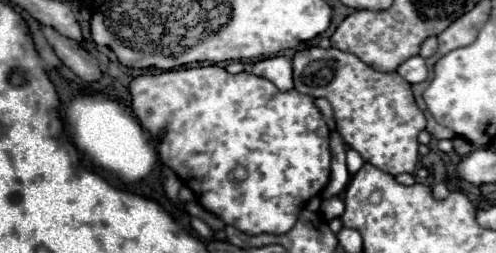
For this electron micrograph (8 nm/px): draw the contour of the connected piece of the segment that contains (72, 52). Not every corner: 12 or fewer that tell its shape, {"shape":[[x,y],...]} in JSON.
{"shape":[[43,27],[59,59],[83,81],[101,79],[95,55],[81,43]]}

